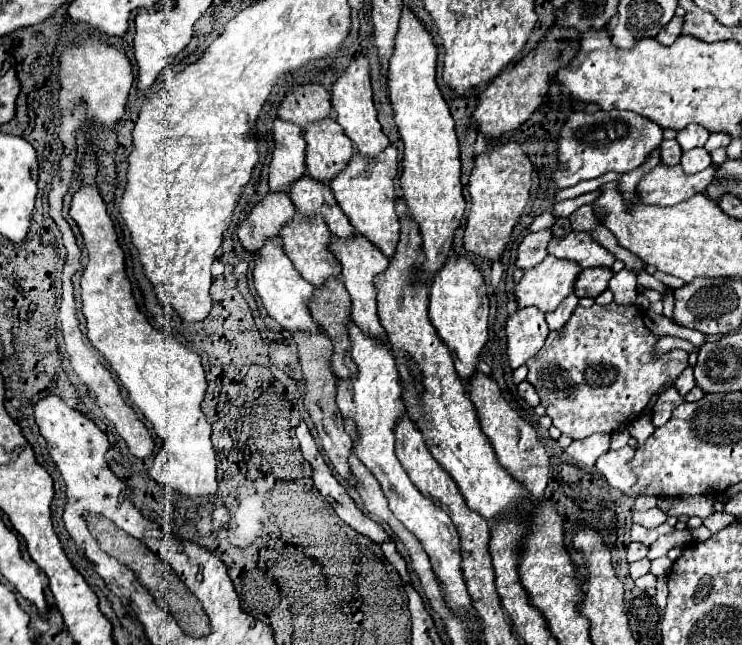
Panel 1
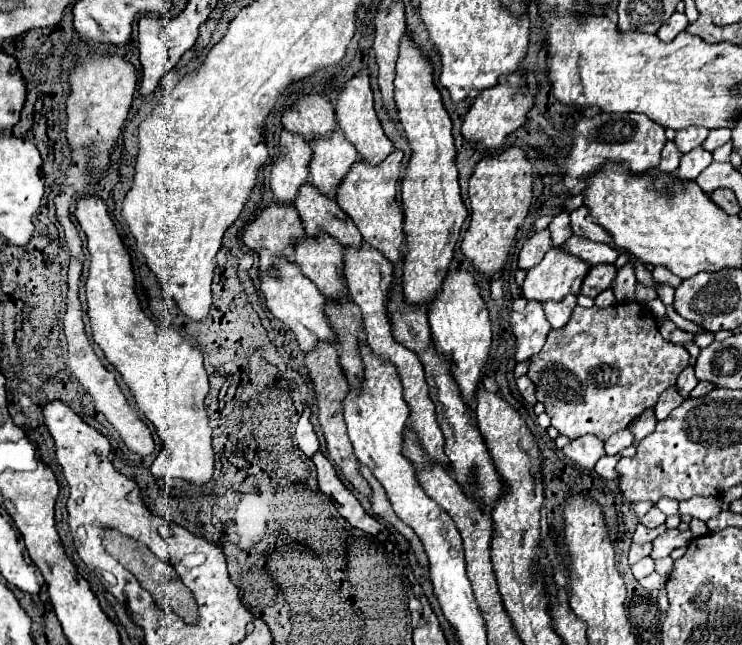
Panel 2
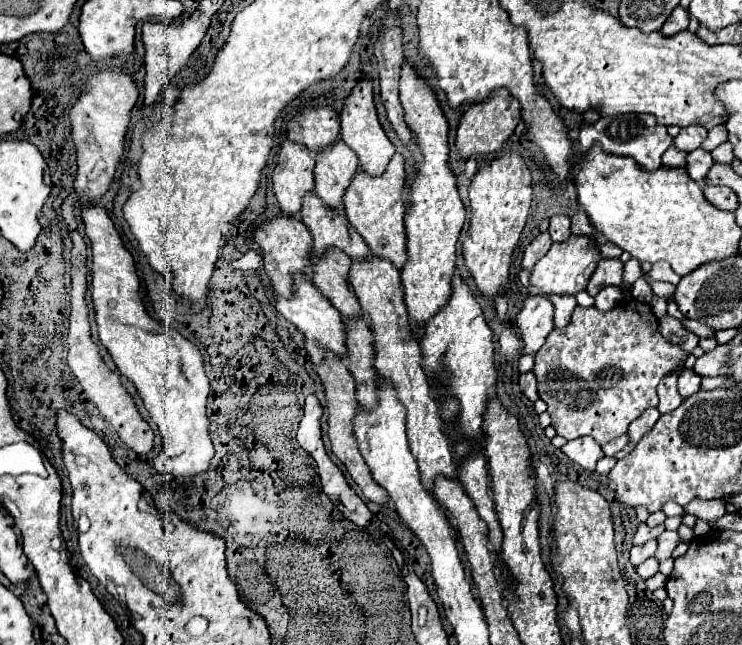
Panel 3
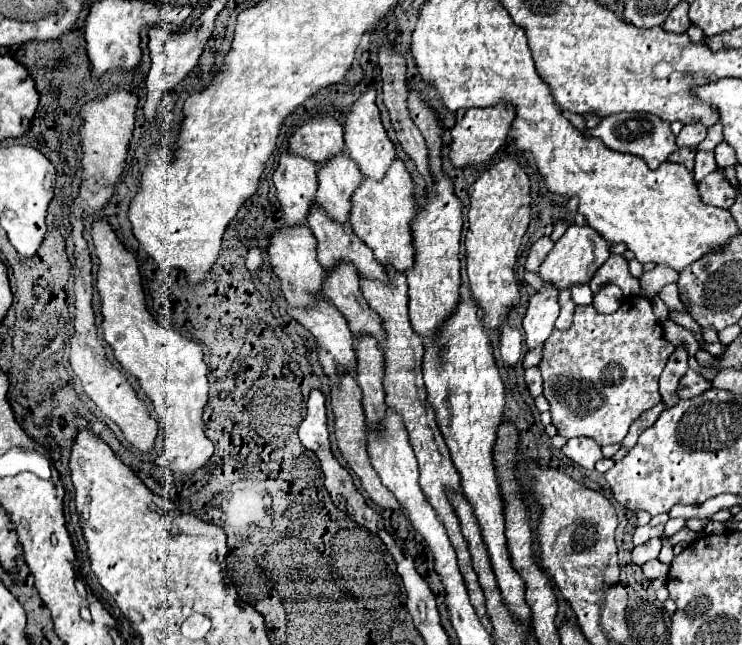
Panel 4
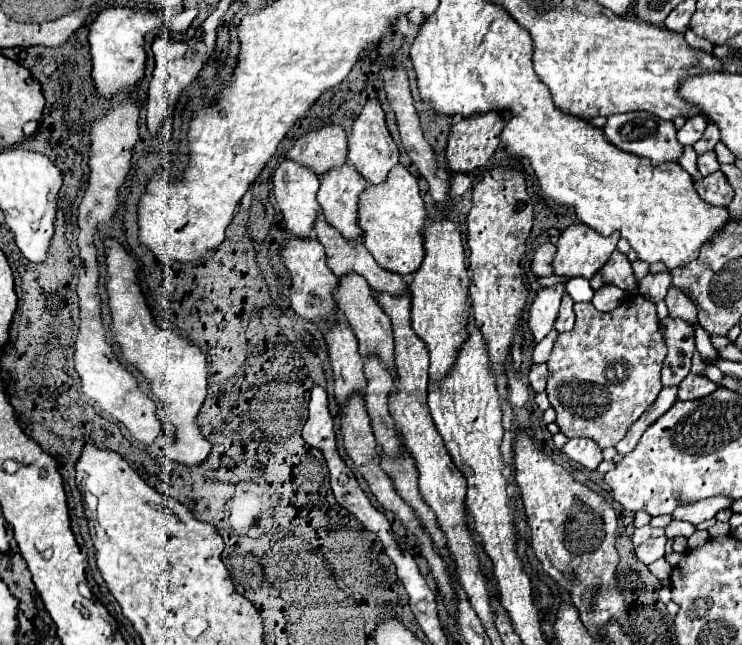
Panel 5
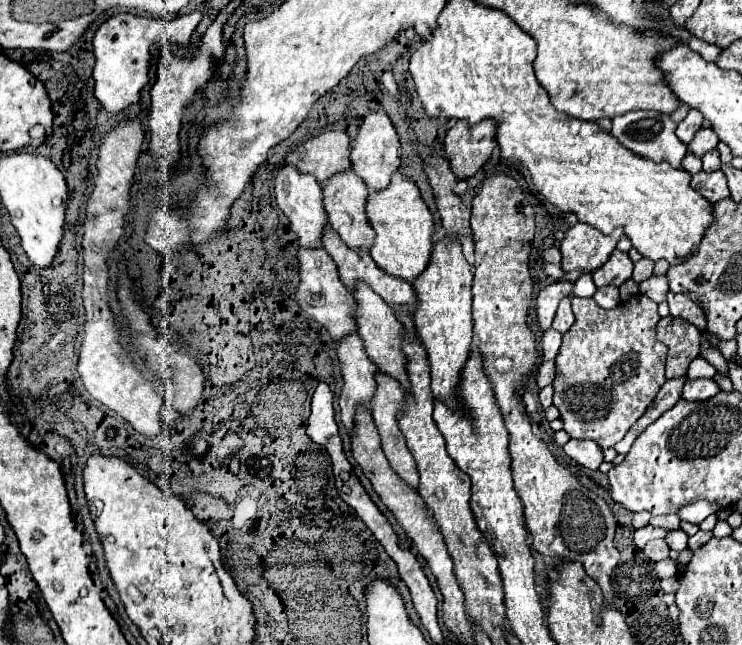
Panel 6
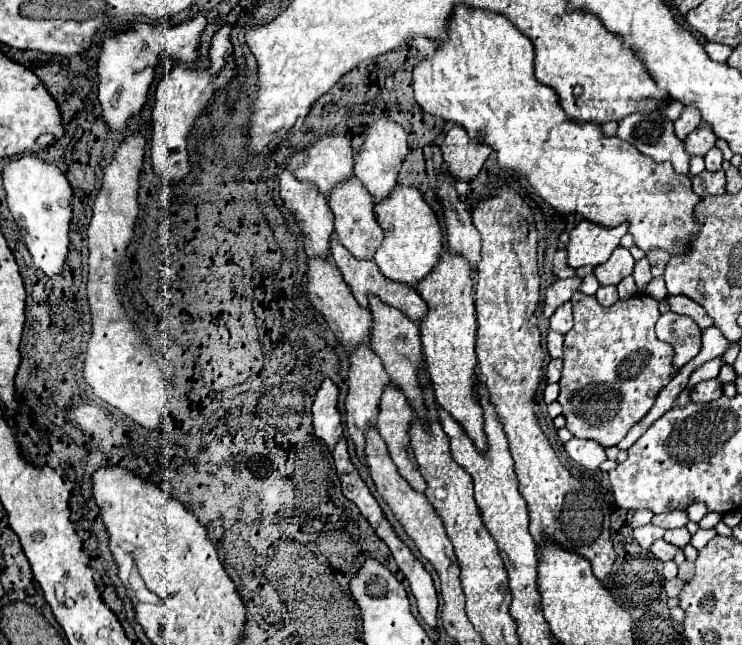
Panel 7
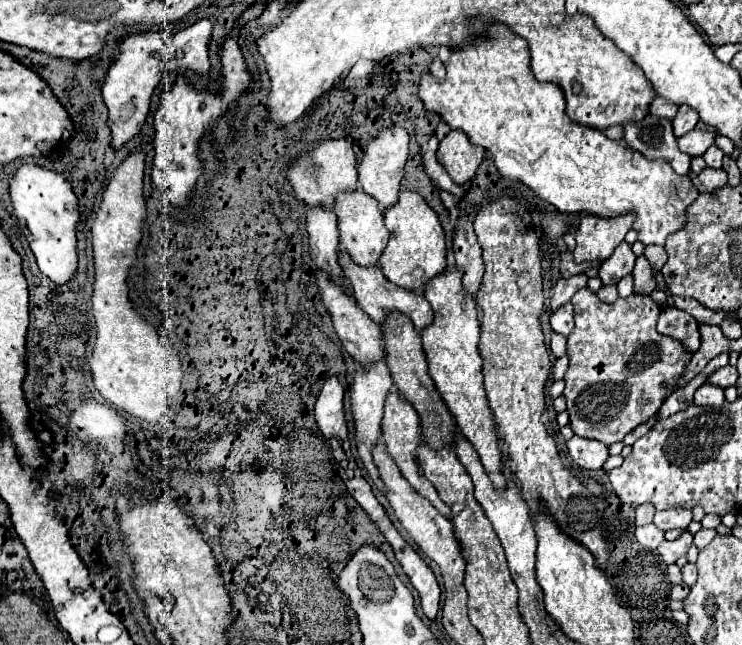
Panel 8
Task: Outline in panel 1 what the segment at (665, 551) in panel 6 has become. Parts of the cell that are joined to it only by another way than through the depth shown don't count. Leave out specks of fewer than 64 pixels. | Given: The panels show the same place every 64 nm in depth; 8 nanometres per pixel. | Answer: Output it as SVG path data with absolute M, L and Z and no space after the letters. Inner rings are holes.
M632 542L630 546L628 546L628 562L632 564L632 562L636 562L636 560L640 560L640 558L644 558L648 554L648 546L644 546L644 544L640 544L640 542Z

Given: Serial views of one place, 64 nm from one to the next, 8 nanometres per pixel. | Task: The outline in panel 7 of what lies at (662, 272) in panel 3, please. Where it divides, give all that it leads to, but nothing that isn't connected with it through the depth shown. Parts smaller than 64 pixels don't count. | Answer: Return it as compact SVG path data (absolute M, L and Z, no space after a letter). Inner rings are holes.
M660 276L660 278L654 278L654 280L648 284L646 292L648 292L652 298L656 298L656 300L664 300L664 298L668 296L666 286L664 286L664 278L662 278L662 276Z

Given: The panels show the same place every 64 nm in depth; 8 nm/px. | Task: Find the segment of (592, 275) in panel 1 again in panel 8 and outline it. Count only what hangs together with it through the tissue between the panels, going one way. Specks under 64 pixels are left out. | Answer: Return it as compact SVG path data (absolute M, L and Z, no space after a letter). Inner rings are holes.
M622 242L620 246L616 246L614 254L608 260L604 260L598 270L603 285L616 285L618 280L628 276L632 272L634 260L636 260L636 256L628 242Z

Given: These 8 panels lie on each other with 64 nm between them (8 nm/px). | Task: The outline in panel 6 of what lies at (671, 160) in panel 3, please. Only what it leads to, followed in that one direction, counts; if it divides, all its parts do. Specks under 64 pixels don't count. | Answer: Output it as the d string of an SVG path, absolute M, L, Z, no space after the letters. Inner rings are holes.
M688 152L686 158L684 158L684 162L682 162L682 168L688 170L690 174L696 174L696 172L702 170L702 160L698 156L694 156L692 152Z

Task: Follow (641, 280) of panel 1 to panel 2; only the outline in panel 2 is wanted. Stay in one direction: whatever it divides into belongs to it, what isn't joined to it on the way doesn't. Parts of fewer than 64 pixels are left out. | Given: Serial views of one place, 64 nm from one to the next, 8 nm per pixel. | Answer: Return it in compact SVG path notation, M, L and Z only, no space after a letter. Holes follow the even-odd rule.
M658 284L656 286L656 292L658 294L658 297L662 300L662 302L668 306L672 305L674 302L674 293L675 289L671 286L668 286L668 284Z

